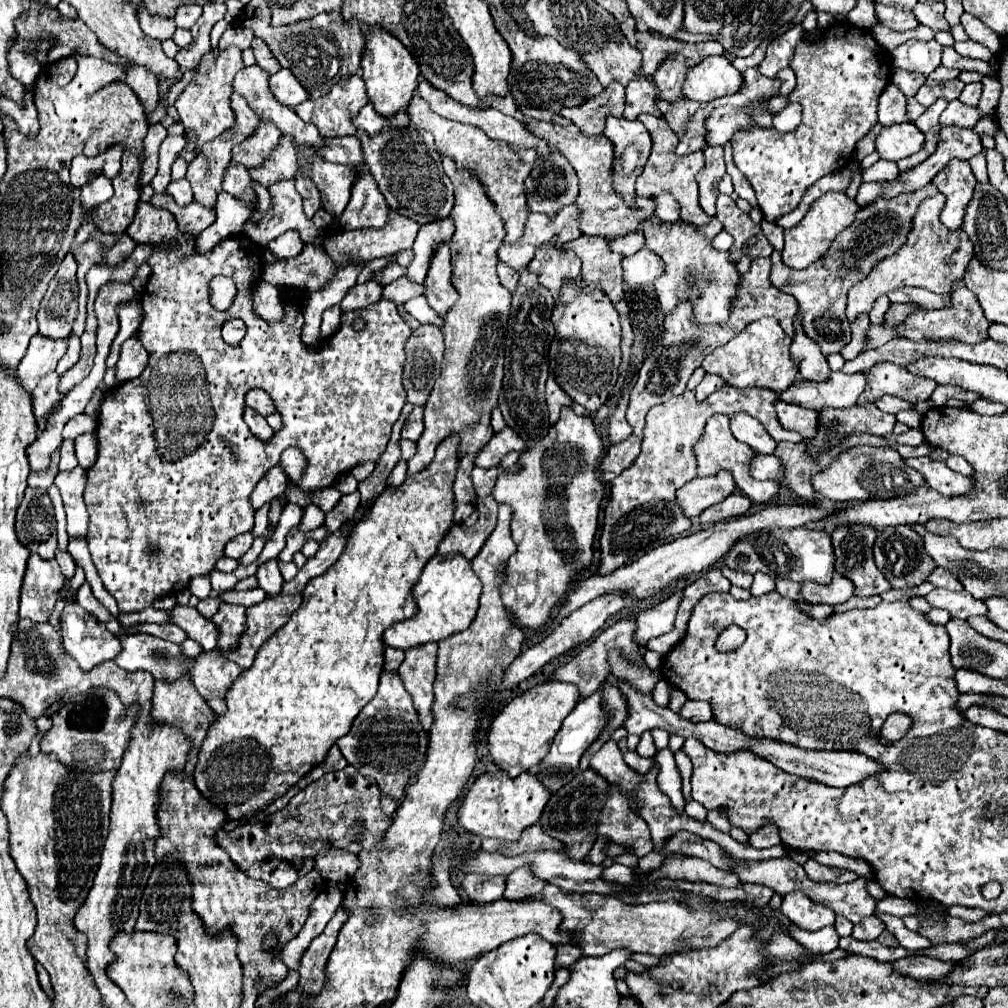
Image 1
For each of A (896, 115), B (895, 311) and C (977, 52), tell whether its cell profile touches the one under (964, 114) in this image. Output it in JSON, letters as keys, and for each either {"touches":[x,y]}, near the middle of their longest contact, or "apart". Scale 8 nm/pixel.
{"A":"apart","B":"apart","C":"apart"}

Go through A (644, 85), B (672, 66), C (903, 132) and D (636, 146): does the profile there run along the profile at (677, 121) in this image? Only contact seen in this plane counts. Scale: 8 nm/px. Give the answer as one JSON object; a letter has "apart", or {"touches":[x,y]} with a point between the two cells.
{"A":{"touches":[658,108]},"B":{"touches":[667,101]},"C":"apart","D":"apart"}

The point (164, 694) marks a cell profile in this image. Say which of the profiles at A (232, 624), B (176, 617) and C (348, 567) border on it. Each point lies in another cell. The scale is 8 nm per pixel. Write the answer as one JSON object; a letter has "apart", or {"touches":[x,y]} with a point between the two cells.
{"A":"apart","B":"apart","C":{"touches":[200,744]}}

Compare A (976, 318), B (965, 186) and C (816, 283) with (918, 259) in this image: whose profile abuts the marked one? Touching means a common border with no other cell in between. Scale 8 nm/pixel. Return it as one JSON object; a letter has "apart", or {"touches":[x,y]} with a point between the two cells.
{"A":{"touches":[955,287]},"B":{"touches":[941,211]},"C":{"touches":[884,258]}}

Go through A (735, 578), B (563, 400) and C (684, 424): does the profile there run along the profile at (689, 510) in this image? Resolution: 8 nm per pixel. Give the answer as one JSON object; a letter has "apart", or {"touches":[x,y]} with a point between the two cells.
{"A":"apart","B":"apart","C":{"touches":[678,504]}}

